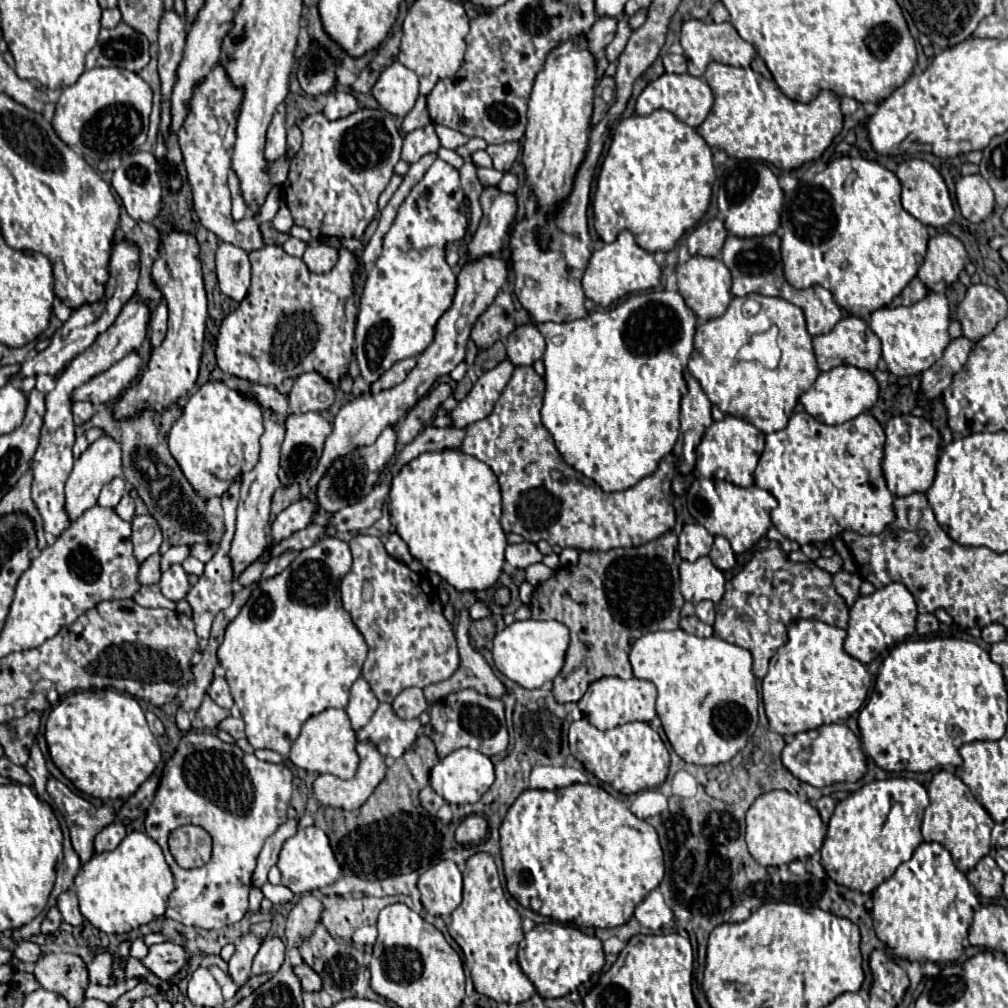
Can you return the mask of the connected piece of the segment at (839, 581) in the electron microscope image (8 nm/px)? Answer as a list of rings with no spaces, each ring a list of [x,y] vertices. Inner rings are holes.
[[[839,570],[833,576],[833,586],[837,590],[837,594],[841,594],[845,598],[845,602],[851,606],[851,602],[855,602],[855,598],[859,596],[859,586],[861,586],[861,578],[857,574]]]

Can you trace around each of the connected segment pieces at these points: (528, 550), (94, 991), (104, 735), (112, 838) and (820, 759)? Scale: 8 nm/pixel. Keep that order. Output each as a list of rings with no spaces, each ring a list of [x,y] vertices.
[[[521,542],[521,544],[507,546],[505,560],[515,568],[529,568],[531,564],[541,562],[543,554],[537,550],[537,546],[533,542]]]
[[[135,976],[131,980],[127,981],[117,981],[115,986],[112,987],[103,987],[93,984],[89,984],[85,990],[85,998],[96,998],[106,1002],[109,1005],[115,1003],[120,996],[129,990],[133,990],[139,982],[143,982],[143,978]]]
[[[111,688],[75,692],[61,700],[47,718],[45,738],[55,766],[77,790],[99,800],[135,794],[163,758],[139,702]]]
[[[113,822],[109,826],[105,826],[97,836],[95,836],[95,852],[107,852],[107,850],[115,850],[119,846],[119,842],[125,838],[125,824],[121,822]]]
[[[823,724],[815,730],[799,732],[781,752],[783,766],[801,782],[811,784],[815,788],[823,788],[837,782],[857,782],[865,776],[867,764],[865,754],[861,748],[859,738],[851,732],[849,726],[837,724]]]

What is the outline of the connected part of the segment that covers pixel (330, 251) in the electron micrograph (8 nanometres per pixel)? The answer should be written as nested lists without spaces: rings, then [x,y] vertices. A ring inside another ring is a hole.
[[[319,244],[319,246],[307,246],[305,254],[303,254],[303,262],[307,264],[307,268],[315,274],[323,274],[329,272],[335,262],[337,262],[337,248],[327,246],[327,244]]]

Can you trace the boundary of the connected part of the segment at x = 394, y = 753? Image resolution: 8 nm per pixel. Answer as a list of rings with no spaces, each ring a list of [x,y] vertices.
[[[379,704],[367,726],[357,730],[357,742],[371,742],[383,758],[401,758],[419,734],[419,720],[403,720],[391,704]]]

